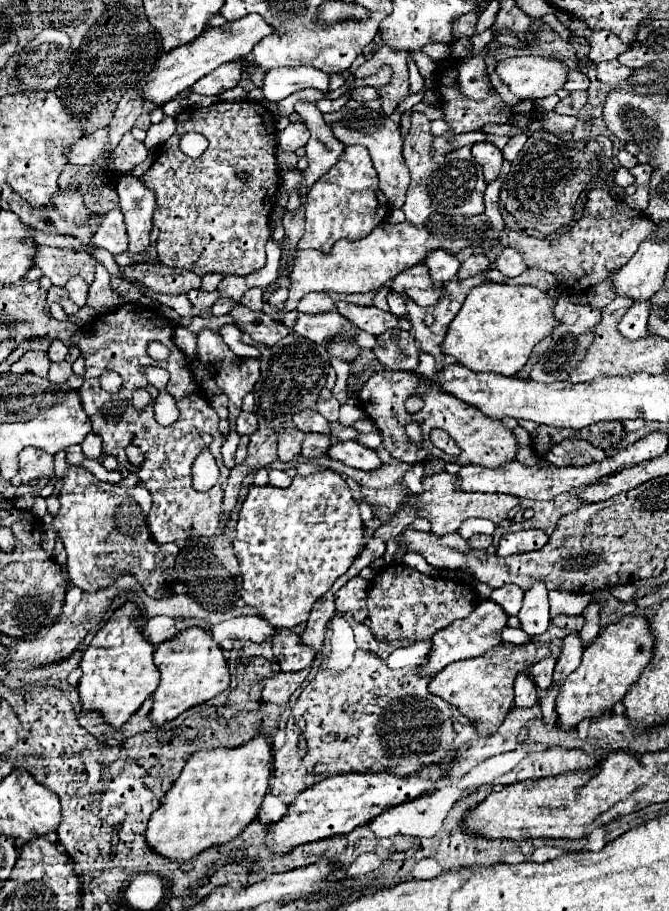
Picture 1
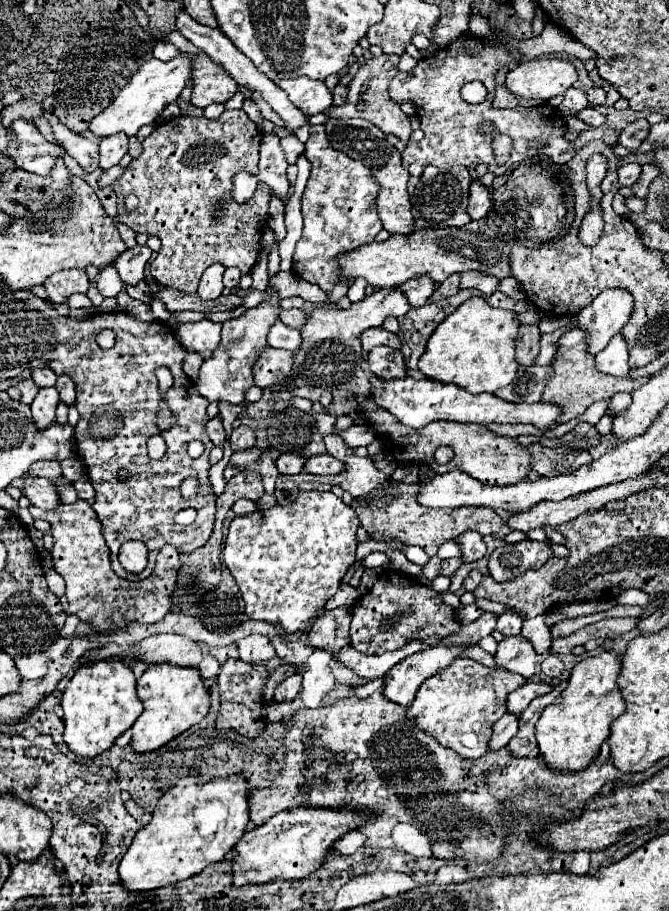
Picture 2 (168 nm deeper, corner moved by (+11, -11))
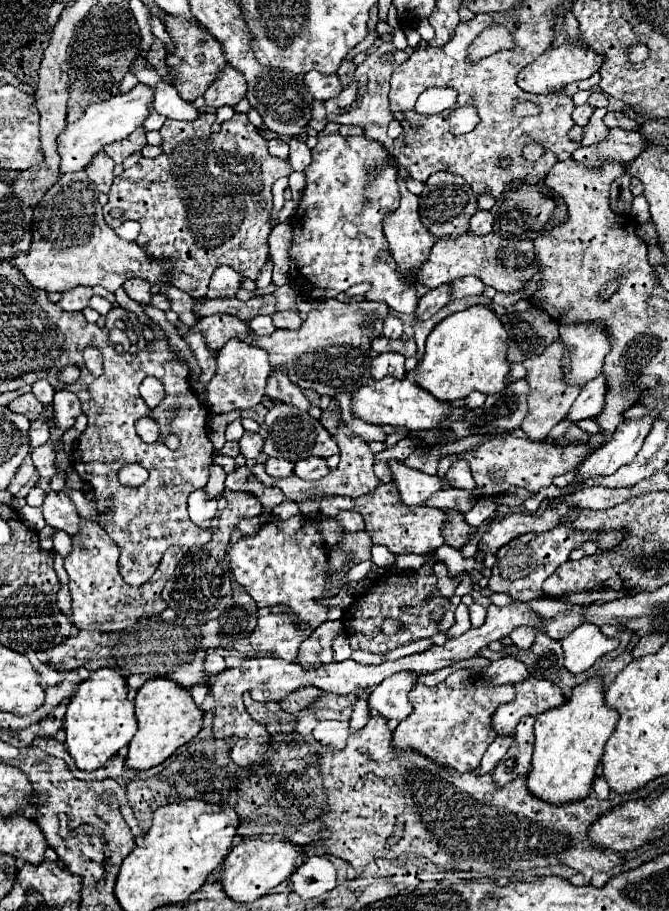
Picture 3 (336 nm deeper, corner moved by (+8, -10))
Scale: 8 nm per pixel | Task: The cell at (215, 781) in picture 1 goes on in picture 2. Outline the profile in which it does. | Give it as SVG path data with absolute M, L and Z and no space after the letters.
M234 774L198 784L196 776L182 776L154 808L150 824L134 836L120 862L120 880L128 890L142 892L176 884L200 874L208 864L224 860L232 846L244 836L250 820L248 782Z

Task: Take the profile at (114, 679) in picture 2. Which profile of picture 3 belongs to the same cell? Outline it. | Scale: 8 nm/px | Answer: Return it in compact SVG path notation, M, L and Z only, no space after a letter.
M99 669L91 673L91 679L83 681L71 697L65 713L65 745L75 759L77 769L95 771L103 767L113 755L117 755L135 735L137 719L133 701L129 701L129 689L125 679L115 669Z

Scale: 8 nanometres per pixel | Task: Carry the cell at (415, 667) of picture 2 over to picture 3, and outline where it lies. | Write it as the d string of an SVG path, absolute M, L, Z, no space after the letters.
M401 671L397 675L391 675L377 687L373 687L369 695L369 711L371 715L383 715L387 721L401 723L411 713L411 703L407 699L409 691L415 687L415 673Z

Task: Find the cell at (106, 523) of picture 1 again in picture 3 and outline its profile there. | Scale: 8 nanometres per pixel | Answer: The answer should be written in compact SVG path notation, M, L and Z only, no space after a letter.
M81 519L81 533L71 537L73 553L65 559L65 569L69 573L69 591L73 599L71 621L77 629L99 629L99 631L121 631L137 623L139 617L161 613L167 603L161 599L161 591L167 579L173 575L179 559L183 557L179 547L171 547L161 559L151 583L139 587L127 585L117 569L119 547L109 539L105 529L99 523Z

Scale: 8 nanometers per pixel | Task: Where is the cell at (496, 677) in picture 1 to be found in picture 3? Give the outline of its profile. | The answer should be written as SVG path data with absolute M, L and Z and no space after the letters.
M453 671L445 681L441 681L437 687L425 687L425 685L417 685L413 687L413 691L409 693L409 703L413 705L413 713L403 719L397 729L393 731L393 749L395 751L417 751L429 759L433 759L439 767L445 769L453 769L457 773L467 773L467 771L475 771L479 767L479 761L485 753L485 749L489 747L489 743L493 743L493 739L497 737L495 731L491 729L491 717L495 713L495 709L501 703L509 703L515 697L515 689L513 685L503 685L503 687L495 687L489 681L481 679L479 673L471 673L471 671Z

